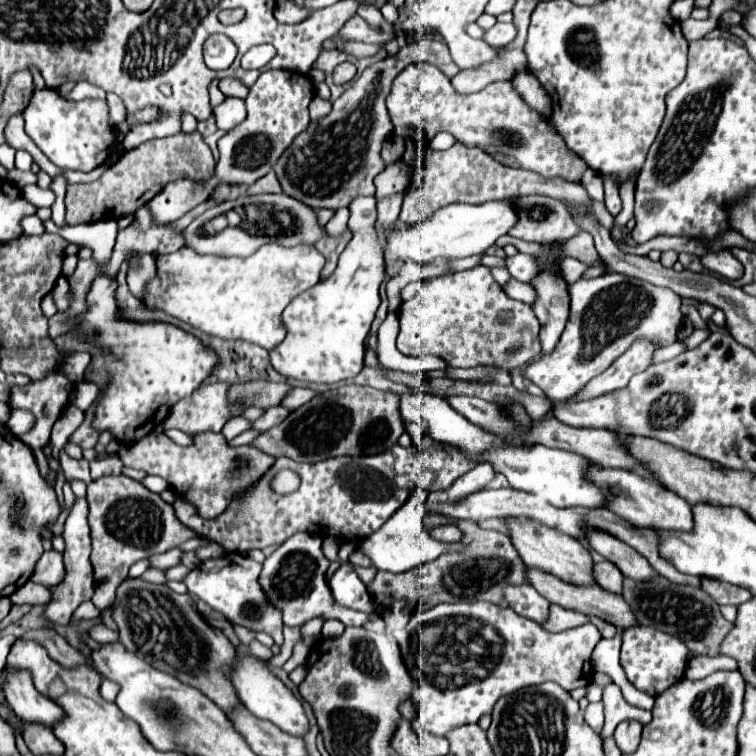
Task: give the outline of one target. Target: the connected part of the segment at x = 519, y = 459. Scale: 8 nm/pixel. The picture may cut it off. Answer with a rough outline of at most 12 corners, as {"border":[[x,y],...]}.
{"border":[[398,394],[400,418],[434,442],[492,464],[552,506],[606,506],[592,462],[558,448],[510,446],[432,394]]}

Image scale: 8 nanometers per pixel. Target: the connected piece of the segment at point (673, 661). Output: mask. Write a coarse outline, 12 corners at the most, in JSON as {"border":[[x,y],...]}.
{"border":[[652,626],[624,630],[620,664],[650,696],[684,678],[690,650]]}

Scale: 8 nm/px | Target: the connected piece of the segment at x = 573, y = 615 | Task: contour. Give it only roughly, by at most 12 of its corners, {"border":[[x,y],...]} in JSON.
{"border":[[550,604],[548,620],[540,626],[562,632],[588,622],[588,616]]}

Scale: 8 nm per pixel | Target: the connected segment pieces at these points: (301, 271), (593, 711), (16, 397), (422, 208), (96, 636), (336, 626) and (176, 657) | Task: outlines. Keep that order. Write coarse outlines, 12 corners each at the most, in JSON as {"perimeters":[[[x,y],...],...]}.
{"perimeters":[[[310,244],[248,258],[184,246],[144,288],[212,336],[276,348],[320,280]],[[602,702],[588,704],[584,718],[596,734],[604,726]],[[66,376],[44,380],[12,390],[10,406],[36,416],[20,436],[32,450],[44,448],[54,422],[70,400]],[[424,148],[426,180],[404,196],[412,226],[442,206],[546,194],[544,180],[480,148]],[[104,624],[90,628],[90,638],[96,642],[116,642],[118,632]],[[326,620],[322,636],[336,638],[344,626],[338,620]],[[126,578],[112,620],[126,650],[238,702],[234,646],[190,594]]]}

